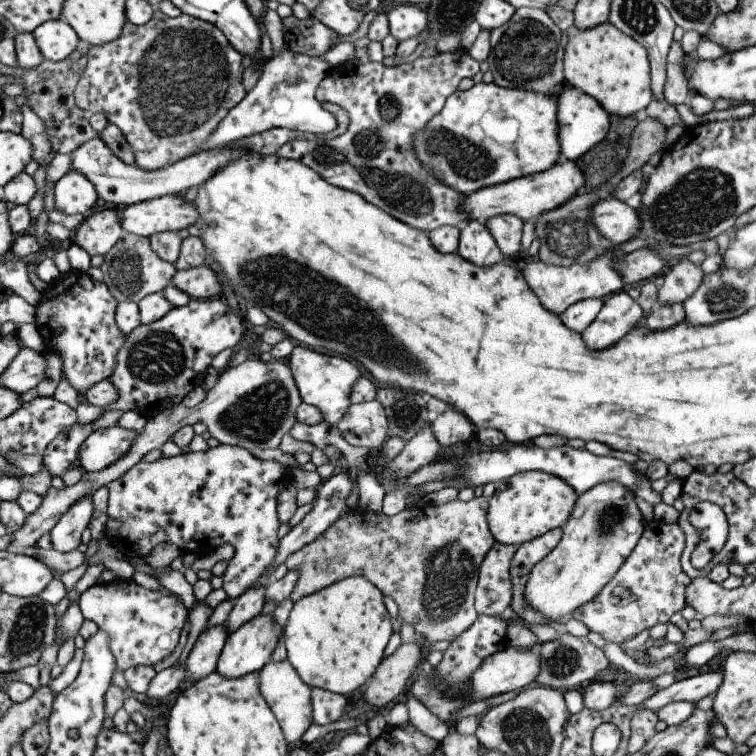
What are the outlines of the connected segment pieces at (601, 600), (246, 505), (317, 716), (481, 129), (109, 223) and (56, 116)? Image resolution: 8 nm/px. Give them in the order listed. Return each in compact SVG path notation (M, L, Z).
M659 519L643 523L643 532L639 535L637 544L627 555L623 564L611 577L605 586L590 601L582 604L570 616L587 627L587 630L597 632L608 643L620 645L631 640L639 632L651 628L657 622L665 624L673 612L680 611L685 606L684 590L690 583L690 578L679 567L679 556L683 548L683 533L677 523L665 524Z
M217 445L208 447L205 451L189 451L179 455L163 458L146 463L139 461L131 468L128 468L117 480L106 484L108 497L106 502L106 525L104 536L114 546L114 548L126 559L132 556L144 557L154 546L159 543L171 543L181 552L197 554L197 552L209 552L222 544L231 544L234 548L234 555L228 563L226 576L222 580L222 591L227 595L227 599L236 599L245 589L251 587L256 580L271 566L278 551L279 539L277 539L277 527L280 522L276 515L276 501L278 492L291 485L292 470L285 465L281 465L275 460L261 460L251 455L248 450L233 445Z
M312 687L310 690L312 706L312 722L315 724L329 724L345 717L343 710L347 700L343 695L331 691Z
M477 83L465 91L450 94L433 118L414 134L412 147L416 159L447 185L466 196L483 187L498 185L547 170L560 154L556 119L558 94L506 89L495 83Z
M107 206L99 212L93 212L84 218L72 231L71 242L78 244L90 257L104 255L125 233L120 225L119 209Z
M79 39L73 52L63 60L48 61L43 59L38 66L39 78L37 78L37 80L39 80L39 90L37 90L37 94L39 94L39 102L31 102L30 107L31 110L33 110L33 112L44 122L48 134L48 141L55 153L72 152L80 144L98 136L91 126L89 126L87 116L82 116L83 111L74 103L74 94L72 93L83 72L84 66L86 65L86 54L89 47L90 44L88 42Z

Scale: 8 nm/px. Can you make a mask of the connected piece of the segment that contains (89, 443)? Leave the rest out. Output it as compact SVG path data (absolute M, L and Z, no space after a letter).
M117 425L95 429L77 449L77 462L83 472L100 471L121 458L136 434Z

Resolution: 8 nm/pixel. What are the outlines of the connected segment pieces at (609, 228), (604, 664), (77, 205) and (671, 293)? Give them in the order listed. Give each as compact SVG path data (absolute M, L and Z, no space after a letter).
M615 197L597 201L590 208L589 218L598 233L613 246L631 240L640 232L637 211Z
M567 632L560 634L557 640L539 643L538 653L540 671L535 682L560 692L579 688L593 680L601 670L612 668L601 649L596 648L586 637L574 637Z
M74 170L55 181L53 190L54 208L65 214L85 214L98 198L89 180Z
M687 257L679 259L676 264L662 274L663 282L656 292L658 306L683 302L701 284L703 275L704 272L699 265L691 263Z

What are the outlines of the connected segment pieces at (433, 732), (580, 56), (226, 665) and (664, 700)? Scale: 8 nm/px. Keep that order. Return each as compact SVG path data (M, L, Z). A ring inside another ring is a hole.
M407 694L404 705L407 707L408 722L423 735L441 742L451 729L445 721L431 714L414 696Z
M609 21L586 29L571 25L567 33L562 58L564 85L595 98L609 115L628 117L642 113L652 99L650 64L645 48Z
M259 613L227 635L217 659L215 671L224 677L237 678L261 670L261 667L270 661L271 653L281 636L282 628L274 621L274 618L271 615Z
M705 672L672 683L667 688L655 691L638 707L651 709L653 712L673 701L687 701L695 704L703 697L712 697L722 681L721 672Z

